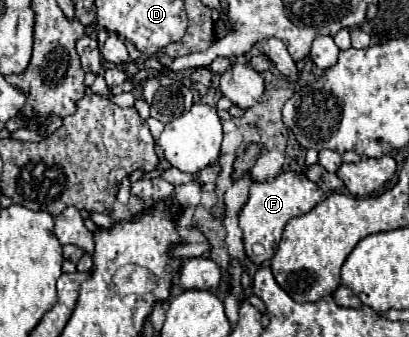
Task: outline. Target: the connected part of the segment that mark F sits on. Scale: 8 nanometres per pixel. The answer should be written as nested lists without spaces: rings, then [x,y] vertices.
[[[281,171],[271,181],[263,181],[263,183],[253,181],[247,203],[239,213],[239,227],[243,231],[243,245],[245,245],[247,257],[257,265],[263,265],[265,261],[269,261],[277,251],[277,245],[287,221],[311,211],[323,199],[325,199],[325,193],[321,191],[321,187],[309,181],[305,173]]]

